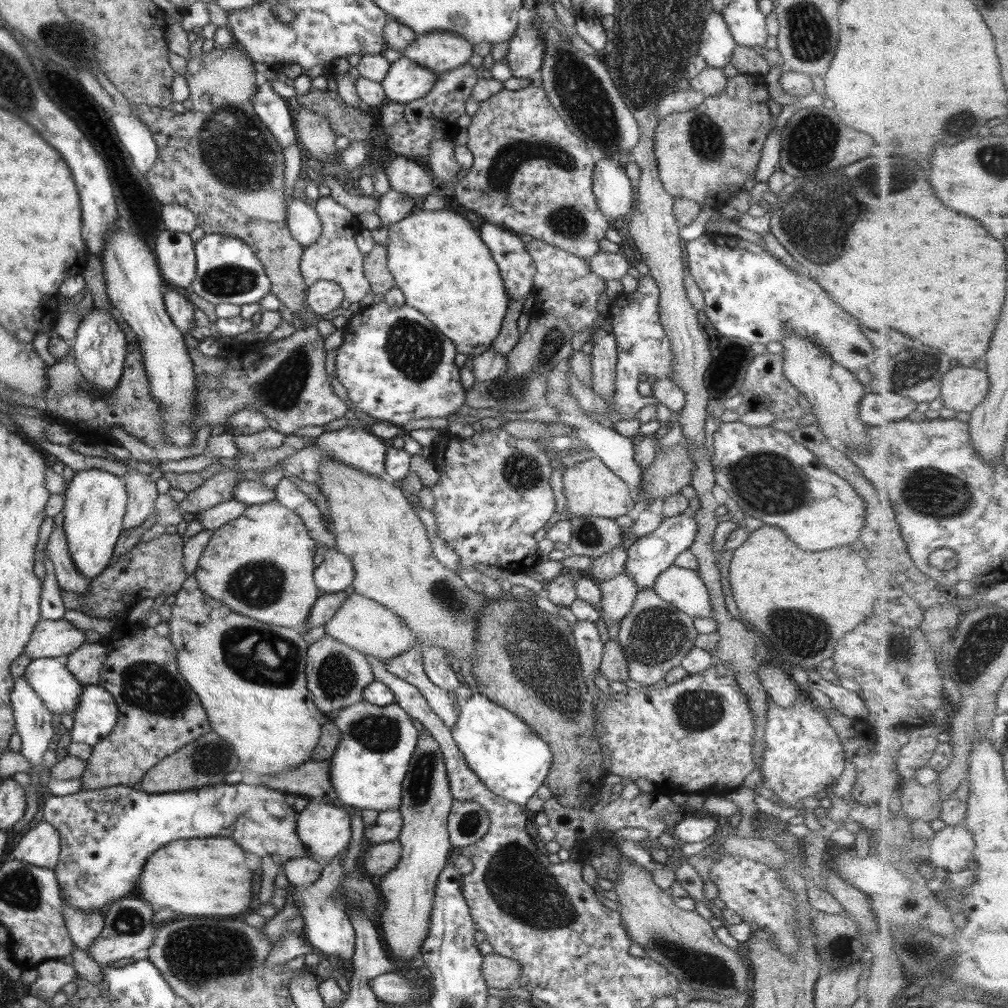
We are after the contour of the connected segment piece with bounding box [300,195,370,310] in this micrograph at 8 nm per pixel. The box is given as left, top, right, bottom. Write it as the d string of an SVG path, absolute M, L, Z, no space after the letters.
M331 195L319 197L314 202L315 214L321 223L321 232L313 244L304 247L301 255L300 271L308 288L316 280L328 280L341 288L343 296L357 310L357 304L369 292L367 279L363 276L363 255L357 248L354 236L361 228L359 218L353 217L342 204Z

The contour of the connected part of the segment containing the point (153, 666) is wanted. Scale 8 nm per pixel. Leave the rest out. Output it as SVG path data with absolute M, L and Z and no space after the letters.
M118 623L98 642L106 650L106 659L99 669L98 686L113 697L118 708L117 720L104 739L91 745L91 754L84 762L84 771L78 778L80 790L97 790L117 785L132 787L162 758L210 731L208 718L199 699L177 672L174 648L170 646L169 638L157 636L153 628L142 626L127 630L125 623Z

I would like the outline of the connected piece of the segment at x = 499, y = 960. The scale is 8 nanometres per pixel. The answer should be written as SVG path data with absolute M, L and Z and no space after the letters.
M490 951L482 956L480 967L481 976L487 987L505 989L516 986L520 968L514 960Z

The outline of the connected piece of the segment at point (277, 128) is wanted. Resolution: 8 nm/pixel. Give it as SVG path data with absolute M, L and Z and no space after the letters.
M267 81L257 86L255 94L251 96L251 105L281 150L295 144L296 133L289 106L285 99L273 92Z

